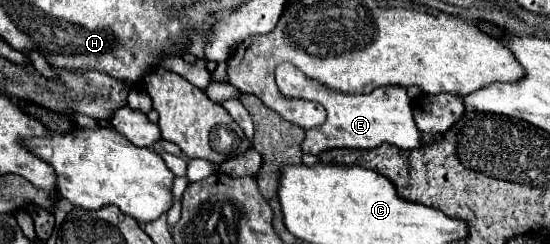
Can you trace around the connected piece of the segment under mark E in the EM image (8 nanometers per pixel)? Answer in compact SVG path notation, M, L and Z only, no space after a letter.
M291 63L279 65L279 69L275 71L275 79L277 79L279 89L287 97L303 97L309 101L317 101L327 111L327 119L323 125L317 125L305 131L305 139L301 141L301 153L319 155L321 151L327 151L333 147L375 149L381 143L391 143L399 149L421 147L421 131L415 125L411 99L405 87L379 87L371 93L349 95L341 91L331 91L329 87L317 83L315 79L307 79Z

